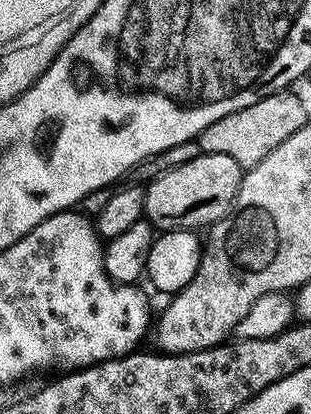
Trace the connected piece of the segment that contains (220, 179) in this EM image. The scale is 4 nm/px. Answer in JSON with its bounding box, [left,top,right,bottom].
[143,153,244,232]

